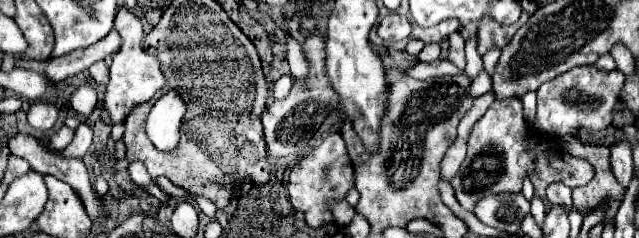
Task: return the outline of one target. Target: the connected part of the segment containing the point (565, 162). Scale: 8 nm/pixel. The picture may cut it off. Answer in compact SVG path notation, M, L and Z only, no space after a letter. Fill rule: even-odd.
M495 100L493 106L483 114L483 118L473 126L469 140L467 140L467 156L459 168L459 172L449 180L449 184L455 190L457 202L471 210L475 206L475 200L481 200L483 196L501 194L501 192L513 192L519 194L523 188L525 176L535 186L535 196L539 196L545 204L545 210L551 210L549 200L545 200L545 190L551 182L563 182L565 186L585 186L593 178L593 166L577 156L561 154L561 146L557 140L553 140L553 158L537 156L535 150L523 146L523 140L529 134L529 140L533 138L527 122L521 114L521 100Z

